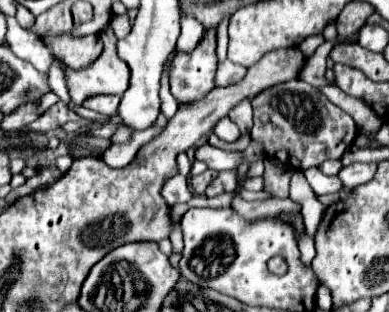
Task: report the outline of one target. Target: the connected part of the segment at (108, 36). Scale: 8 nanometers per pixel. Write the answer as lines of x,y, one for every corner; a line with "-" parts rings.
111,26
100,33
103,51
100,58
92,64
92,68
84,70
70,70
62,64
62,70
68,78
68,88
72,102
82,106
84,100
98,96
98,94
116,94
122,96
128,88
130,70
128,66
116,56
116,36

